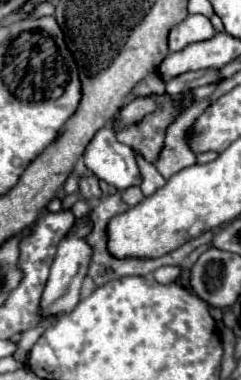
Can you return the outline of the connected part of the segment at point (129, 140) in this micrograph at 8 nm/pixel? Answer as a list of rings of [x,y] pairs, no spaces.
[[[152,94],[152,98],[158,102],[158,110],[154,114],[146,116],[140,124],[116,132],[116,138],[120,142],[128,144],[130,148],[140,150],[144,154],[144,158],[154,164],[158,160],[158,152],[164,146],[164,130],[172,122],[172,116],[178,110],[180,102],[168,100],[166,94],[162,94],[162,96]]]

